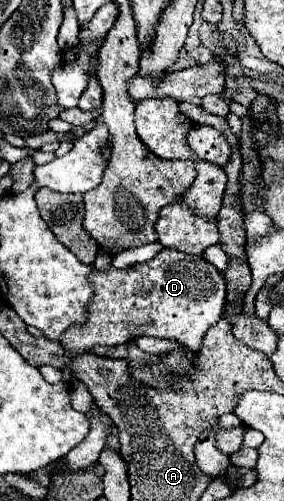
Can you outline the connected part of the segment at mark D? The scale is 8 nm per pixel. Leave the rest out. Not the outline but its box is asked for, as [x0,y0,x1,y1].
[60,249,226,353]

